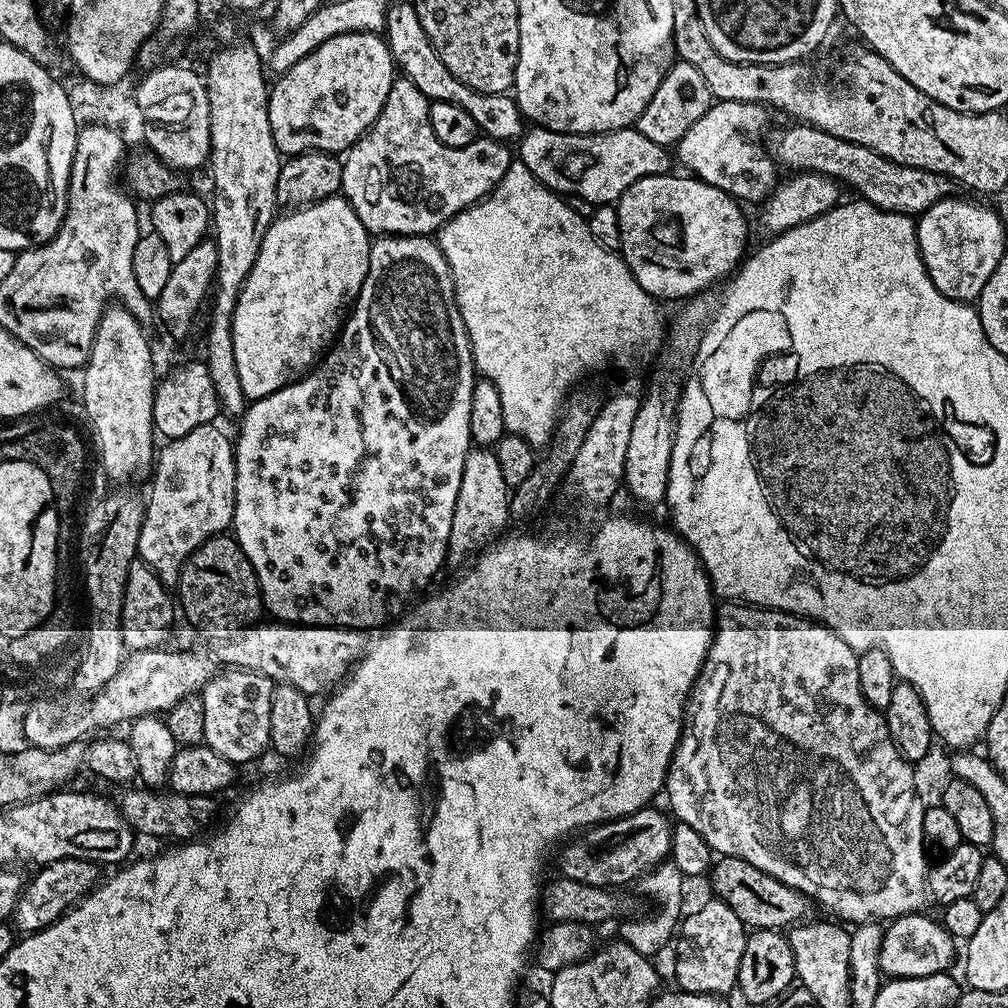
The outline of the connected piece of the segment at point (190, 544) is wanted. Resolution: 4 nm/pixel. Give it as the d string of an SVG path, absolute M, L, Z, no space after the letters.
M215 423L203 424L198 426L198 430L190 430L190 434L182 434L182 438L177 440L169 440L159 449L158 455L154 461L154 473L156 477L152 480L152 489L146 493L146 507L144 510L144 521L141 526L141 533L138 536L138 546L136 555L143 564L150 566L150 570L154 570L154 574L161 580L164 587L172 590L179 585L180 575L184 569L184 563L190 558L190 554L194 554L194 550L198 550L198 546L202 546L202 542L206 542L212 536L219 536L229 531L232 515L236 509L236 453L234 451L233 441L228 440L228 436L222 429L216 428Z

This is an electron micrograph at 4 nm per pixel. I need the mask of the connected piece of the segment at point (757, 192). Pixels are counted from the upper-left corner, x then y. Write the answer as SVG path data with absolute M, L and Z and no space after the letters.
M725 100L713 103L711 110L702 118L698 118L698 122L694 122L694 126L690 126L690 130L686 130L686 134L682 134L680 141L674 145L675 159L678 164L684 167L681 169L685 173L695 176L696 179L706 182L726 194L730 194L736 201L745 202L744 200L749 200L750 203L759 205L772 195L778 184L778 179L776 180L778 168L767 147L761 141L759 144L758 141L748 137L758 135L767 126L767 114L769 115L759 104L739 104Z

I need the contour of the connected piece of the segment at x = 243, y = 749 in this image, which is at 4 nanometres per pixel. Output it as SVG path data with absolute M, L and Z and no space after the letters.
M220 670L200 693L203 707L203 729L205 731L203 743L210 750L222 754L230 763L237 766L248 764L256 760L264 751L269 751L270 738L270 698L274 681L257 672L247 670Z

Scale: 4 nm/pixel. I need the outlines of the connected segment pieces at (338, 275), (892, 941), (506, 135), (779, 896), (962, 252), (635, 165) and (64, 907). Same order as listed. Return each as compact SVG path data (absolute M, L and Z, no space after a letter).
M340 194L328 196L325 200L317 202L317 204L305 204L302 208L285 211L273 219L272 225L269 226L262 238L262 246L258 250L258 258L254 258L254 266L242 286L240 296L236 299L234 314L232 315L234 366L238 366L238 382L242 382L242 394L245 401L261 400L278 390L282 390L287 384L293 384L295 380L301 379L321 359L325 349L339 337L341 327L362 290L364 279L368 273L371 249L370 233L362 226L358 214L354 214L350 202Z
M920 912L898 916L884 929L880 954L880 971L885 977L895 979L918 979L923 976L938 976L949 971L955 958L952 949L954 939L943 923L931 920Z
M393 3L391 12L388 13L388 26L386 29L388 48L397 69L420 91L421 96L427 96L429 101L441 100L450 102L454 106L462 106L470 118L474 118L477 129L487 139L501 142L516 142L525 135L526 124L520 115L520 108L516 105L511 95L501 94L490 96L486 92L475 92L470 86L458 82L450 70L438 58L434 46L428 41L426 30L422 30L422 22L418 22L415 3Z
M720 856L710 869L713 897L719 898L752 930L787 930L803 921L810 907L808 897L750 866L743 858Z
M956 199L939 200L926 209L916 220L916 237L930 282L938 286L940 293L951 300L976 302L982 294L982 286L990 282L994 266L998 266L1006 251L1004 224L998 213L980 204Z
M532 126L519 141L519 159L550 189L565 198L586 198L593 206L615 205L627 188L647 176L663 176L674 164L669 149L650 142L635 126L616 132L555 132Z
M78 858L55 860L37 867L33 871L36 873L30 878L27 877L17 899L16 908L11 914L10 920L15 931L20 934L40 932L46 926L58 922L60 916L63 916L68 909L76 907L96 887L101 879L99 871L101 872L101 869L93 861Z

